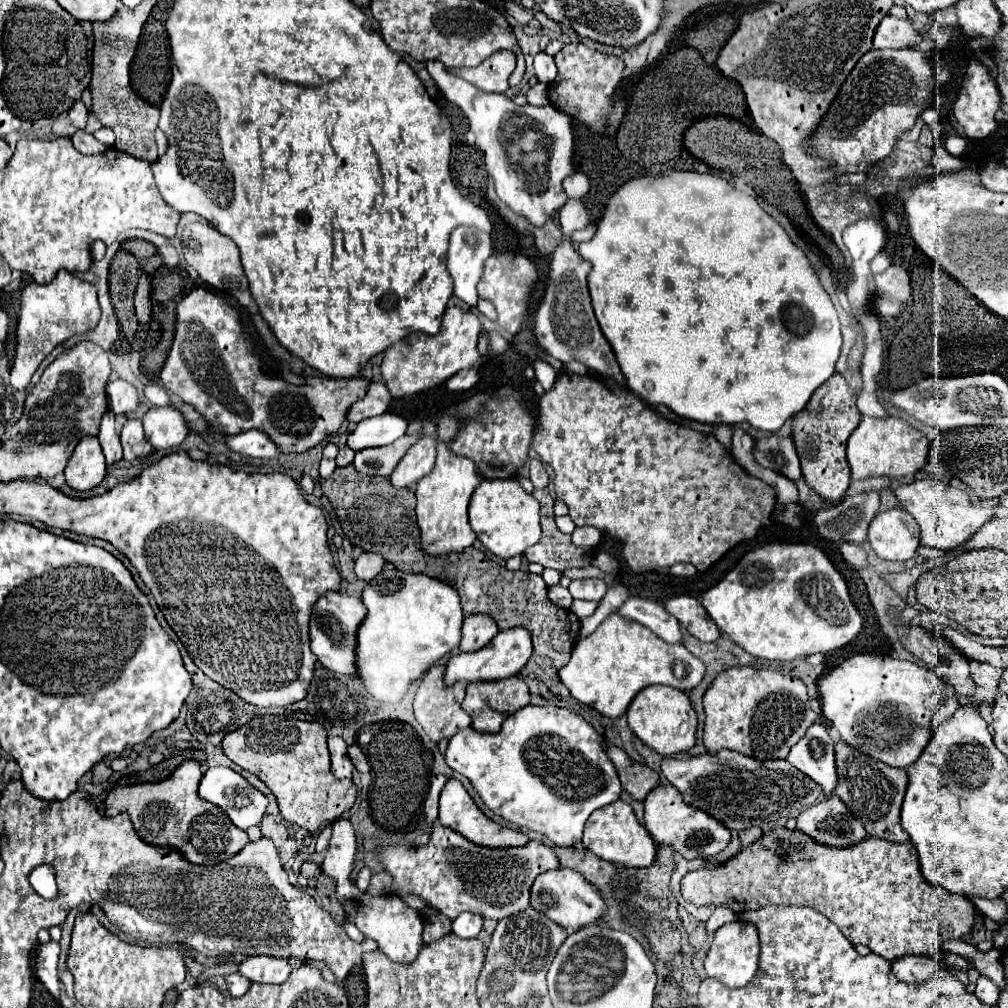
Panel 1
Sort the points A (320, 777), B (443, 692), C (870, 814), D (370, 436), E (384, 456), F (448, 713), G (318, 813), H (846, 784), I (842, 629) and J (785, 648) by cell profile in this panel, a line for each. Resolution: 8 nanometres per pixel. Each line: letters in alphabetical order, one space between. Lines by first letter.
A G
B F
C H
D
E
I J

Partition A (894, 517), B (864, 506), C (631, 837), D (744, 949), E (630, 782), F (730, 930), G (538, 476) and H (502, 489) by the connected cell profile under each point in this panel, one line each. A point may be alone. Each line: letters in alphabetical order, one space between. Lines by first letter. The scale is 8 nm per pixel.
A
B
C
D F
E
G
H

